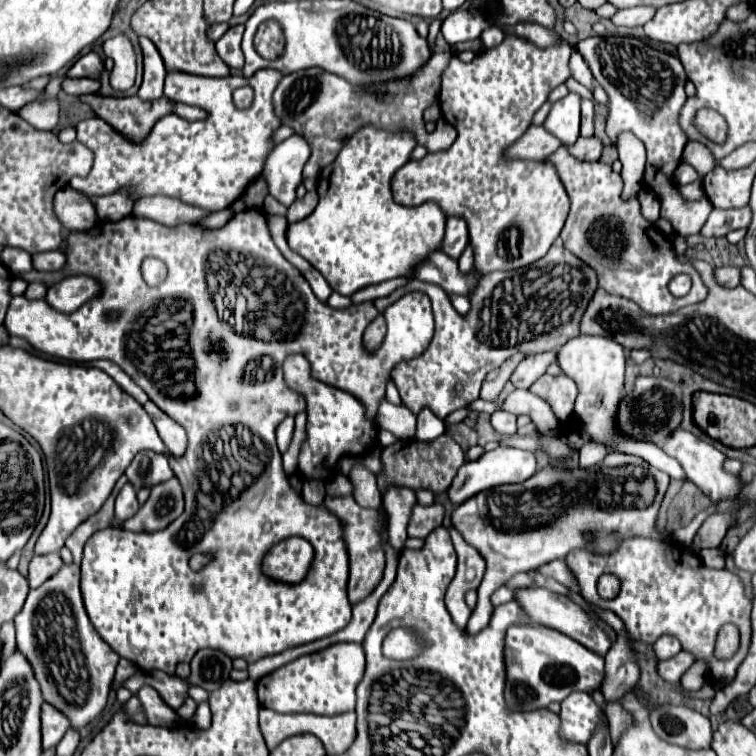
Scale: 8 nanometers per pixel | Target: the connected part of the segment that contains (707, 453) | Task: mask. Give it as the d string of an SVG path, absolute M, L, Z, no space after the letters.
M677 429L677 433L673 433L667 439L667 443L663 443L663 451L667 455L675 457L683 465L689 481L693 481L701 489L701 493L707 495L711 501L723 501L723 499L729 499L729 497L737 497L741 493L741 489L745 487L745 483L741 481L739 475L733 475L733 473L723 469L723 463L725 463L727 457L721 451L717 451L711 443L695 437L689 431Z

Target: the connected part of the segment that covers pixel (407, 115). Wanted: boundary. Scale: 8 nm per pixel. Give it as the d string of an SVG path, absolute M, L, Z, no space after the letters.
M433 53L415 73L373 85L353 85L351 81L319 67L285 75L275 89L275 113L279 113L283 125L293 127L297 135L307 137L311 143L311 159L303 169L303 177L317 177L319 171L337 157L347 137L351 137L359 125L367 125L367 121L371 121L371 125L379 125L381 129L415 129L415 133L419 133L419 145L425 145L427 151L435 153L447 149L457 137L453 126L442 122L438 135L429 135L423 127L425 107L433 105L439 97L439 73L443 65L447 65L447 57L451 57L451 53Z

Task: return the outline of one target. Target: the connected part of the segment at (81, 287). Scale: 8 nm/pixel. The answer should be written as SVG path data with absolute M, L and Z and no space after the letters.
M71 275L61 279L59 283L51 285L47 289L45 299L49 301L51 307L55 307L61 313L71 313L85 305L87 301L95 299L99 295L101 285L97 279L87 277L87 275Z

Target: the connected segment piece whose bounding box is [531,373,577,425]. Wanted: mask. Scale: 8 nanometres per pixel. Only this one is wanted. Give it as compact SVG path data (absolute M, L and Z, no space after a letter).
M543 375L539 381L535 381L535 385L531 385L531 391L539 397L543 397L553 413L557 415L559 423L569 423L573 421L573 403L577 399L577 385L571 377L567 375Z

